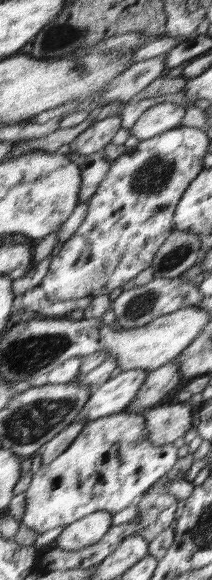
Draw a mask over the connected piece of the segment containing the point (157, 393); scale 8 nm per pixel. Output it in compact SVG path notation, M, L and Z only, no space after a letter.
M178 358L164 364L158 369L150 369L146 376L144 385L140 387L138 395L130 401L126 407L127 413L143 413L154 405L160 403L178 383L180 383L180 362Z

